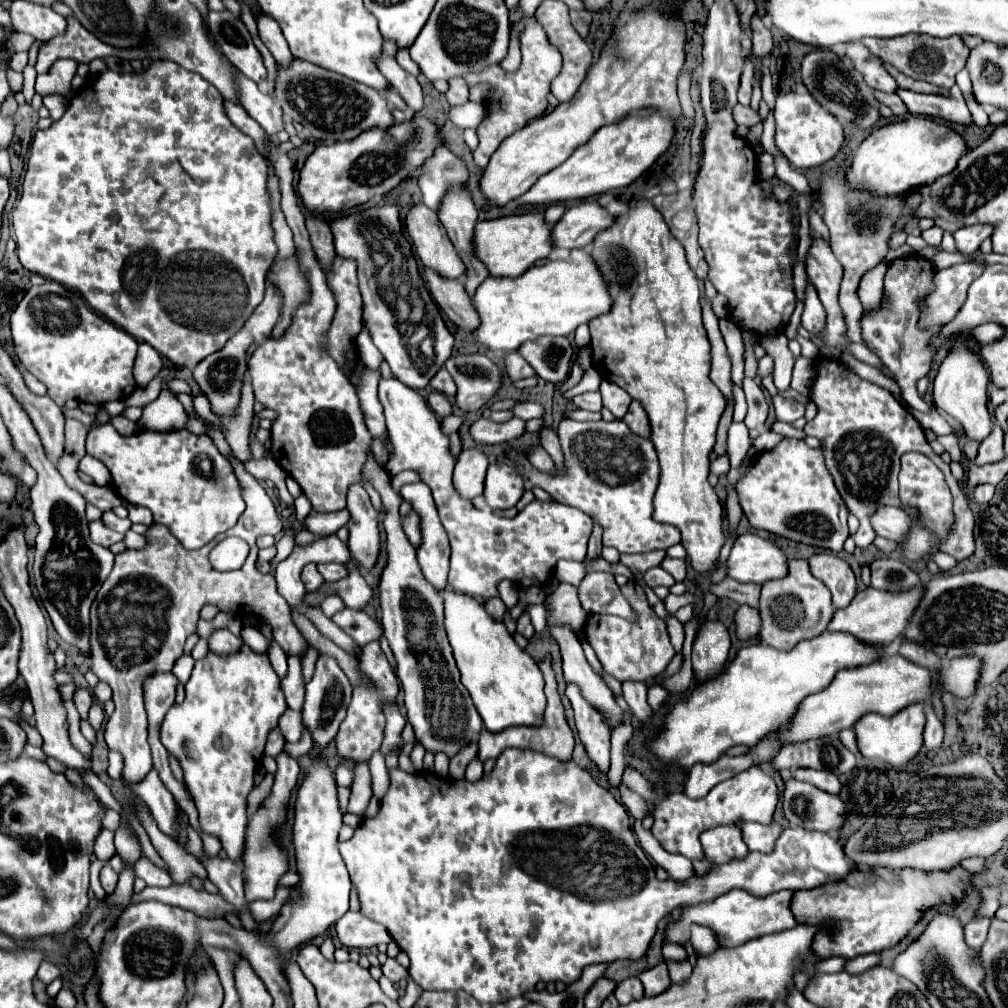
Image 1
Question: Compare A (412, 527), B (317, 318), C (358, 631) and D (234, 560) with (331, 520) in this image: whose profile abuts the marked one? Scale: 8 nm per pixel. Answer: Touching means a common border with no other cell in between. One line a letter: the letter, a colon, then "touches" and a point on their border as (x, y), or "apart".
A: apart
B: touches (328, 511)
C: apart
D: apart

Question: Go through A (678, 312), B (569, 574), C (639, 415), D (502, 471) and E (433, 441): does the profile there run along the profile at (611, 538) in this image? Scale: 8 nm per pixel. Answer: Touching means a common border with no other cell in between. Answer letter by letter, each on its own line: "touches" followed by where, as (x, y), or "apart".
A: touches (655, 492)
B: apart
C: touches (632, 431)
D: touches (519, 471)
E: touches (575, 507)

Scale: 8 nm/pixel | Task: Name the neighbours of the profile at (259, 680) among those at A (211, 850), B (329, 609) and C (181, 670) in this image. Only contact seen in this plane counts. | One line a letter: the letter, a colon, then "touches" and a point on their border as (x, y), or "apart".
A: touches (213, 835)
B: apart
C: touches (190, 673)

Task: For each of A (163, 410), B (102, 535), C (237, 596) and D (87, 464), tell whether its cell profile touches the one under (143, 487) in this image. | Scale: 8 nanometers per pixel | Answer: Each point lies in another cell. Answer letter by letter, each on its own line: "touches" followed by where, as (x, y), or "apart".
A: touches (160, 431)
B: apart
C: touches (220, 533)
D: touches (104, 464)

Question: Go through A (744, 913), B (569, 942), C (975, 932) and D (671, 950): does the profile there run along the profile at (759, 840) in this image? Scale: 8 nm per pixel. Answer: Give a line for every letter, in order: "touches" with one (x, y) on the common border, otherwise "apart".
A: apart
B: touches (774, 845)
C: apart
D: apart

